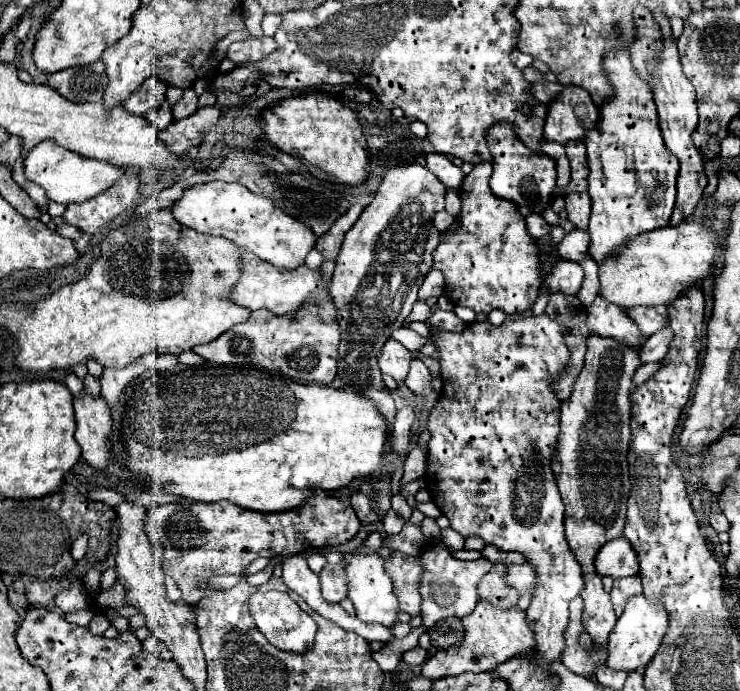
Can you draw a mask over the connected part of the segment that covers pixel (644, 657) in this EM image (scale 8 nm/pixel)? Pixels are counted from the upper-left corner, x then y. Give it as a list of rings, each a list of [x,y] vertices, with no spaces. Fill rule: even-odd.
[[[645,595],[629,599],[623,615],[617,619],[617,625],[609,635],[607,667],[613,671],[627,671],[627,673],[645,669],[653,659],[653,655],[657,653],[665,631],[667,631],[667,611],[661,605],[651,605],[645,599]]]

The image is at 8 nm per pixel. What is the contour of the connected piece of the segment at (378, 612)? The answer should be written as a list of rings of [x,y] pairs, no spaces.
[[[355,549],[351,553],[343,555],[343,561],[349,563],[345,567],[347,573],[347,597],[355,605],[355,613],[361,621],[365,623],[379,623],[385,627],[391,627],[397,623],[397,611],[399,611],[399,601],[393,593],[393,583],[391,577],[385,573],[383,559],[377,553],[363,553],[361,549]]]

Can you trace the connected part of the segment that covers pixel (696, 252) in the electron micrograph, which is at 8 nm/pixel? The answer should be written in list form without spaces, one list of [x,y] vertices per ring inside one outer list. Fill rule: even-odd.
[[[681,223],[677,227],[667,225],[627,239],[601,263],[599,295],[623,309],[637,305],[667,305],[677,299],[681,291],[689,289],[709,273],[713,265],[713,251],[717,249],[715,241],[717,235],[697,223]]]

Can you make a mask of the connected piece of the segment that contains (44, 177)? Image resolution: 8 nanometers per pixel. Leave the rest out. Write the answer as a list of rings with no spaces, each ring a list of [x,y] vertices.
[[[43,141],[37,147],[33,147],[33,151],[27,155],[25,175],[27,179],[39,183],[51,201],[67,205],[75,201],[93,199],[95,195],[99,195],[101,191],[117,183],[117,179],[123,175],[123,169],[111,165],[109,161],[95,161],[95,159],[81,157],[69,149],[63,149],[53,141]]]

